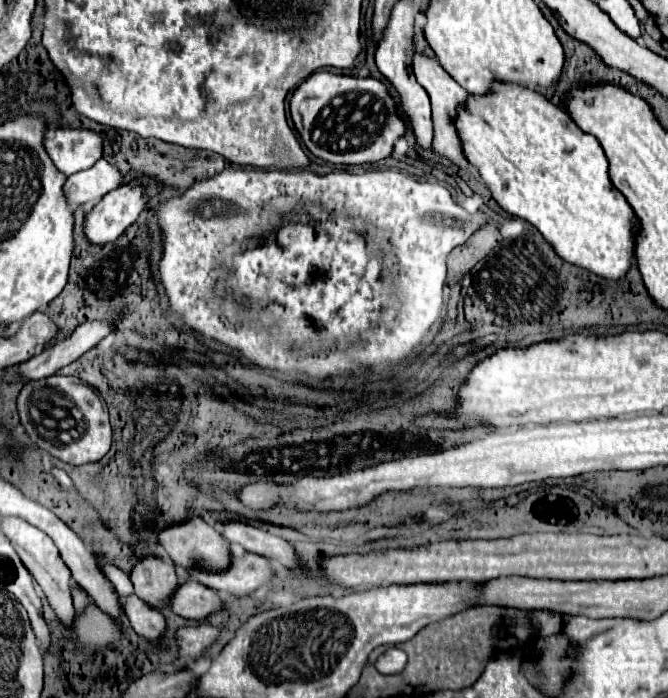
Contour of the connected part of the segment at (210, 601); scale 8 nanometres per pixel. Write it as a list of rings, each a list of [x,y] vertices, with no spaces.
[[[187,580],[175,588],[173,596],[167,600],[167,606],[183,618],[201,620],[207,618],[211,612],[221,610],[221,598],[211,588],[195,580]]]

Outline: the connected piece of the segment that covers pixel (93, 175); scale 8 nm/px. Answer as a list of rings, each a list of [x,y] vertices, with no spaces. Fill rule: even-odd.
[[[103,158],[97,160],[93,168],[79,174],[71,174],[63,184],[63,194],[69,204],[69,210],[75,212],[75,208],[79,206],[97,204],[107,192],[121,184],[121,178],[123,176],[119,174],[119,170],[111,168],[111,164],[107,164]]]

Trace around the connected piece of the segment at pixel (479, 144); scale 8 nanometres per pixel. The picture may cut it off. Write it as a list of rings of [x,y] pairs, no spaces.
[[[499,84],[491,96],[469,96],[467,104],[459,108],[455,126],[461,134],[467,160],[479,170],[505,212],[533,224],[567,264],[611,282],[621,282],[627,276],[633,266],[639,220],[629,202],[611,184],[609,162],[595,136],[579,130],[569,114],[541,94],[527,88],[507,88],[507,84]]]

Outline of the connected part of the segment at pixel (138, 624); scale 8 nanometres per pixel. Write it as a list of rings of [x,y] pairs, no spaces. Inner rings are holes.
[[[137,594],[119,598],[119,606],[123,616],[129,620],[131,628],[139,632],[139,636],[147,636],[149,640],[157,640],[165,630],[165,618],[163,614],[149,606],[145,600],[139,600]]]

